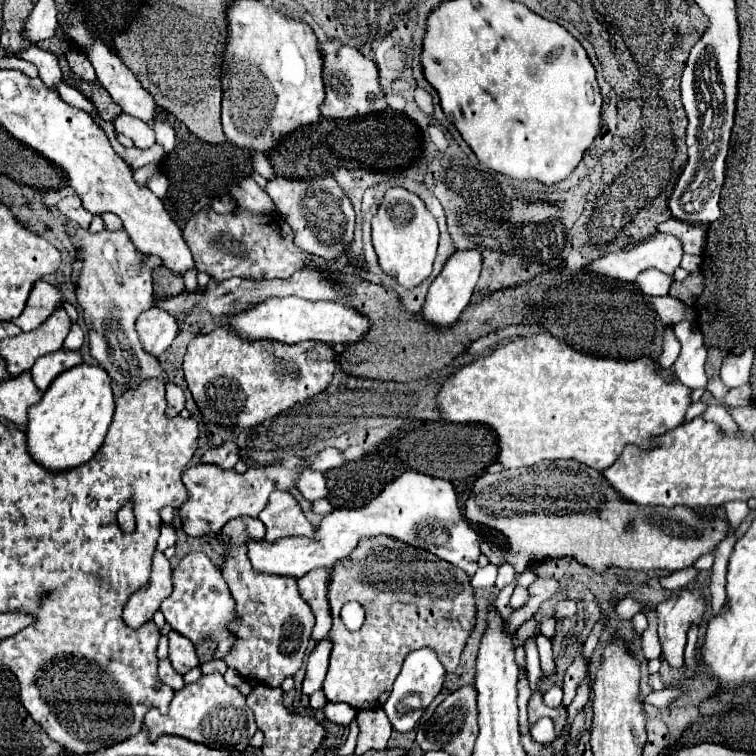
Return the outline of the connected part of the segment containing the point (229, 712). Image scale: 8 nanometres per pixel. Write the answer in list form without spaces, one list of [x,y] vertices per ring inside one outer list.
[[[220,672],[202,676],[198,682],[184,686],[180,692],[176,692],[168,714],[160,714],[156,708],[152,708],[146,714],[144,728],[148,730],[150,740],[156,740],[156,736],[160,734],[172,734],[204,744],[208,748],[238,752],[244,752],[248,748],[250,738],[256,734],[256,722],[252,710],[246,704],[246,698],[234,686],[226,684]]]

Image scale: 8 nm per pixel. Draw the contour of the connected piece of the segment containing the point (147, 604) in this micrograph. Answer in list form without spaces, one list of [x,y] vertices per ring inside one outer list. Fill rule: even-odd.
[[[156,550],[152,558],[150,580],[144,588],[140,588],[140,592],[134,592],[130,596],[128,604],[124,606],[122,620],[130,628],[140,628],[148,620],[152,620],[154,612],[160,608],[162,600],[170,596],[170,592],[172,592],[172,568],[168,558],[160,550]]]

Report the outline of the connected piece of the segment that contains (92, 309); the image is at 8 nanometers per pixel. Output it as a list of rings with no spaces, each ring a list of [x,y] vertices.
[[[62,218],[62,220],[64,220],[66,234],[74,244],[76,256],[82,260],[82,270],[80,270],[80,276],[78,276],[78,282],[76,282],[76,300],[84,308],[84,322],[88,324],[88,336],[90,336],[90,354],[98,360],[100,366],[104,366],[108,376],[112,380],[116,380],[122,388],[132,388],[132,386],[140,384],[140,380],[152,378],[152,376],[164,380],[162,366],[158,364],[158,360],[154,356],[144,352],[144,348],[142,348],[142,344],[138,340],[136,328],[134,328],[136,318],[154,304],[152,270],[156,266],[160,266],[162,260],[156,258],[156,256],[140,254],[136,250],[136,246],[130,242],[130,238],[128,238],[128,234],[124,230],[120,230],[120,232],[104,230],[104,232],[92,234],[88,230],[82,230],[70,218]]]

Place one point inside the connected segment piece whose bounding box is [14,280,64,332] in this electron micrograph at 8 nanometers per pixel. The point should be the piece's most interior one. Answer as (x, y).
(44, 299)

